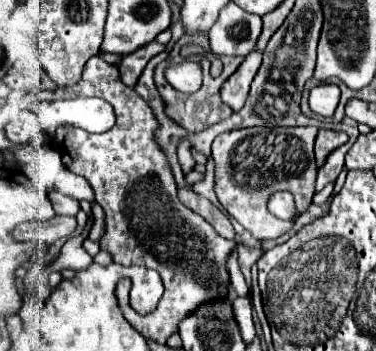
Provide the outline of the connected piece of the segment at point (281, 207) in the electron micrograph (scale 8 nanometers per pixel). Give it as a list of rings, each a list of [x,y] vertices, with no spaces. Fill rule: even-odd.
[[[275,192],[271,196],[271,200],[269,200],[269,210],[275,216],[289,216],[289,218],[293,218],[295,216],[295,204],[293,204],[291,194]]]

